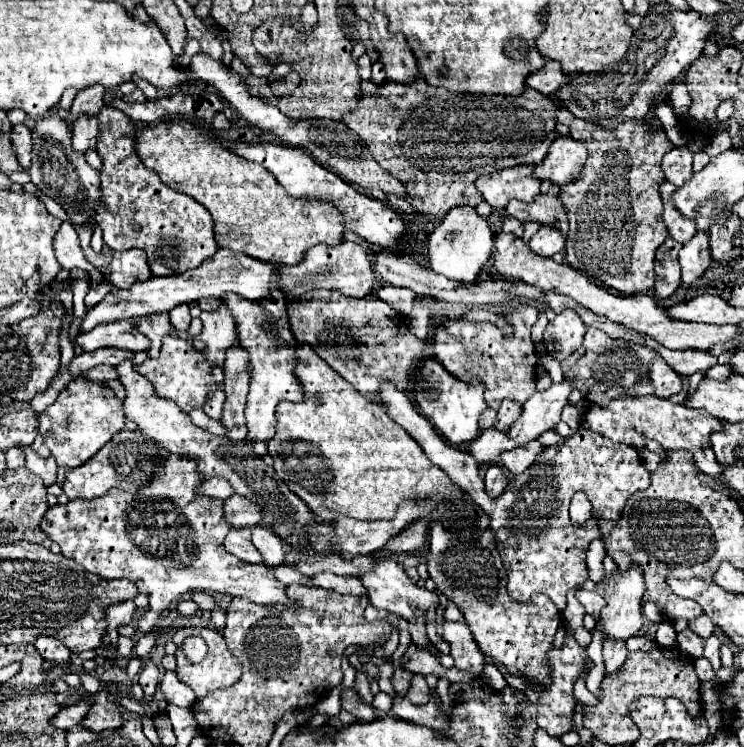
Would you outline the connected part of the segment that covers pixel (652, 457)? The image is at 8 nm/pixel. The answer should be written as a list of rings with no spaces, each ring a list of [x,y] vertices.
[[[640,449],[640,457],[642,457],[644,465],[646,465],[650,471],[654,471],[654,469],[658,467],[658,463],[660,463],[660,455],[654,453],[654,451],[648,451],[648,449]]]

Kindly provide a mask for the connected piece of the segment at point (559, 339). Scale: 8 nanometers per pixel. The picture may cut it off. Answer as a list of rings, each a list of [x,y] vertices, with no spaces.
[[[564,309],[558,313],[544,329],[544,347],[556,359],[566,359],[582,345],[582,337],[586,333],[586,325],[580,315],[572,309]]]

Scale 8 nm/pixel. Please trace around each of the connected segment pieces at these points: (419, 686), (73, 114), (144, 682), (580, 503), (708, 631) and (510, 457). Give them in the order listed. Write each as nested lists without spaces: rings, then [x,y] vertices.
[[[416,675],[412,681],[412,687],[406,693],[408,701],[414,705],[424,705],[430,701],[430,687],[424,681],[424,675]]]
[[[94,85],[94,87],[90,87],[90,89],[78,91],[78,95],[76,95],[72,107],[70,107],[70,111],[68,111],[66,117],[64,117],[66,125],[72,127],[74,121],[76,121],[78,117],[84,117],[84,115],[88,115],[88,117],[98,115],[98,111],[100,111],[102,105],[104,105],[104,93],[106,93],[106,91],[102,89],[102,85]]]
[[[146,657],[144,663],[142,663],[142,671],[138,673],[138,683],[142,685],[146,697],[154,695],[158,681],[160,681],[160,669],[158,669],[158,665],[150,657]]]
[[[576,493],[570,503],[570,519],[576,523],[576,517],[590,519],[590,515],[592,515],[592,505],[590,505],[588,497],[584,493]]]
[[[706,615],[698,617],[696,619],[696,635],[700,635],[702,639],[708,639],[712,633],[714,633],[714,623]]]
[[[540,443],[518,445],[518,449],[512,449],[512,451],[502,453],[500,461],[502,461],[502,465],[504,465],[510,473],[518,475],[518,473],[522,473],[526,467],[530,467],[530,465],[536,461],[536,457],[538,457],[538,453],[540,453],[542,449],[544,449],[544,447],[542,447]]]

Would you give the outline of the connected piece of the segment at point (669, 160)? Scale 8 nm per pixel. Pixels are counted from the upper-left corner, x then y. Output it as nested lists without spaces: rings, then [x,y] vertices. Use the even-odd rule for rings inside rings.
[[[674,147],[662,159],[662,171],[670,183],[676,187],[684,185],[692,177],[692,151],[684,147]]]

